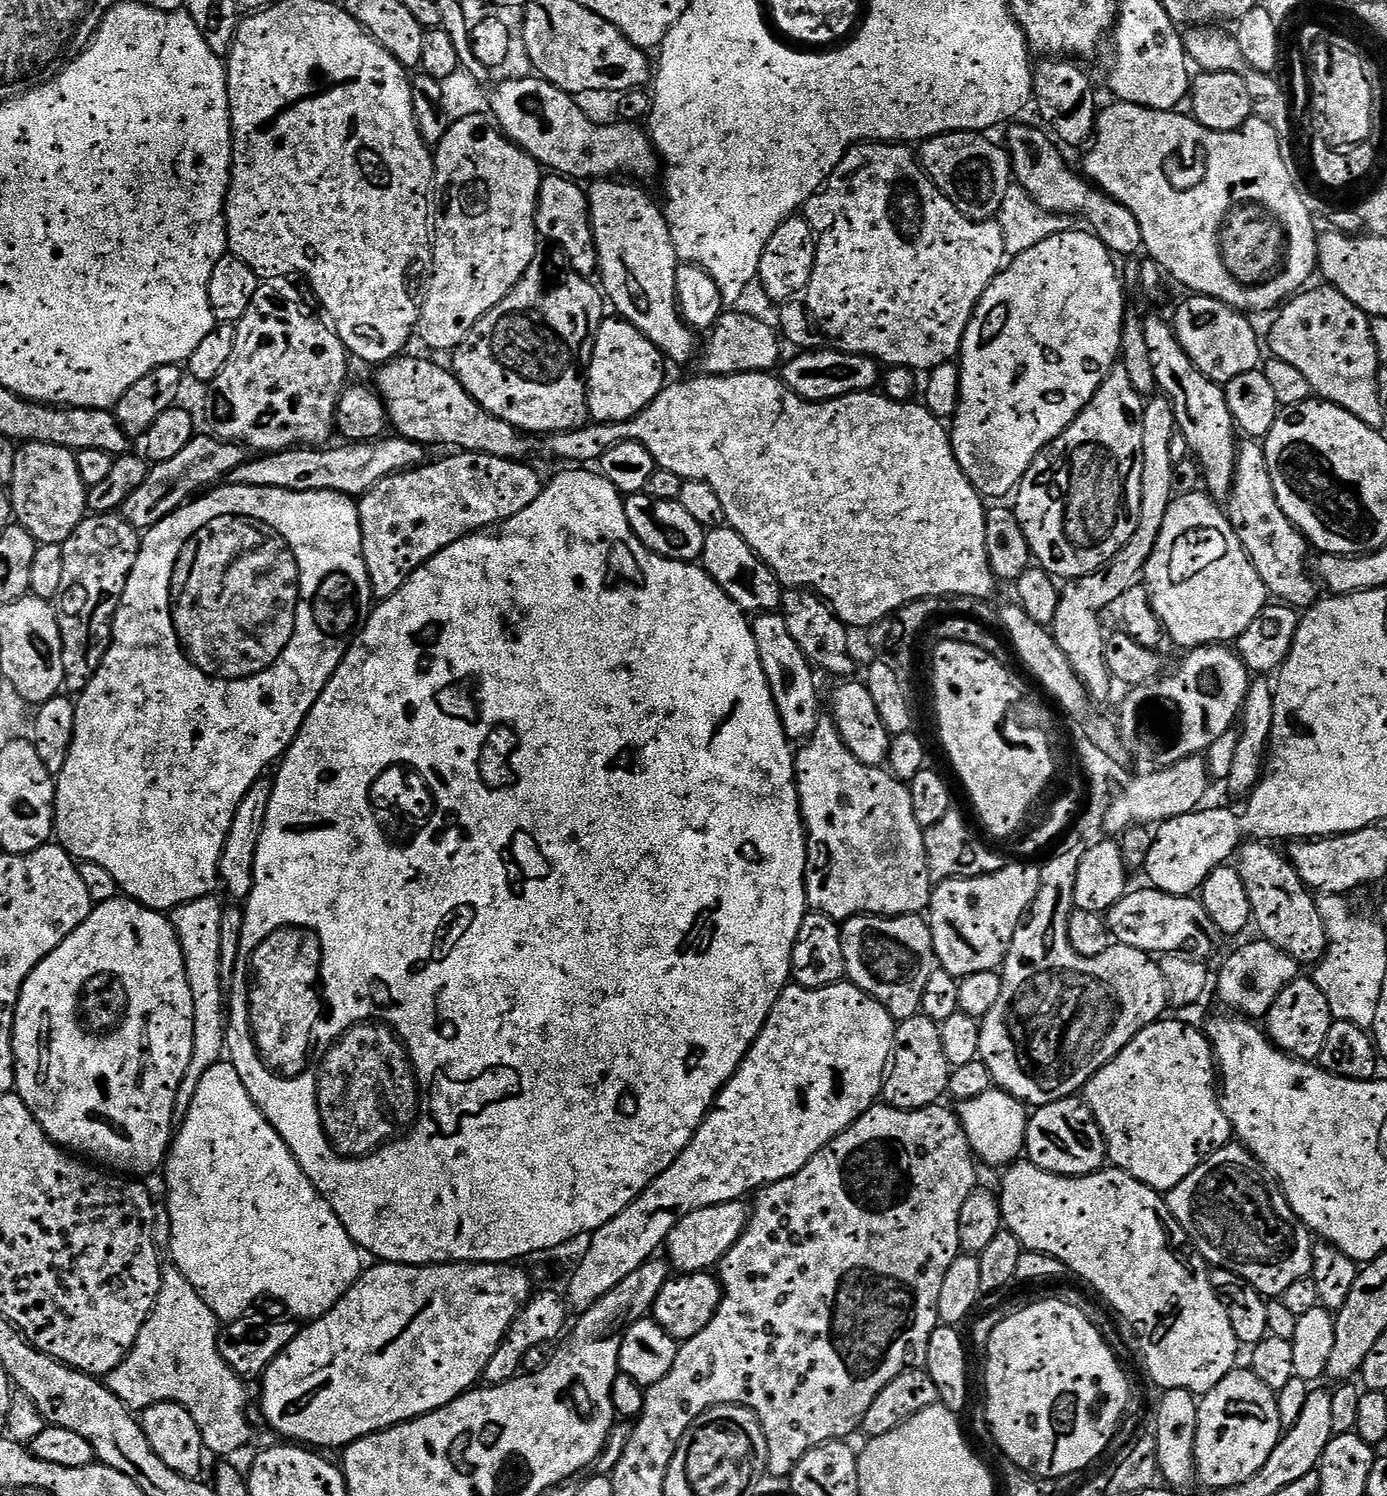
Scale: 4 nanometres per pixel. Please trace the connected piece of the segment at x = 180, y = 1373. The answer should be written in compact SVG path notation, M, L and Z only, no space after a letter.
M175 1266L169 1267L164 1274L164 1281L160 1287L160 1293L156 1299L154 1310L148 1316L148 1321L142 1326L142 1330L138 1334L138 1338L134 1342L134 1346L130 1350L130 1354L123 1362L118 1365L111 1374L106 1378L108 1389L124 1403L133 1413L139 1414L144 1409L154 1406L155 1404L180 1404L186 1410L190 1410L190 1418L194 1418L194 1422L198 1422L198 1430L204 1439L205 1449L209 1453L212 1452L218 1458L232 1458L235 1452L240 1452L252 1440L252 1424L248 1421L248 1396L244 1393L246 1387L245 1381L236 1375L235 1370L225 1362L220 1353L220 1333L222 1331L221 1321L210 1310L210 1306L206 1306L204 1299L198 1294L198 1290L186 1278L186 1274L182 1274L182 1270L178 1270Z

